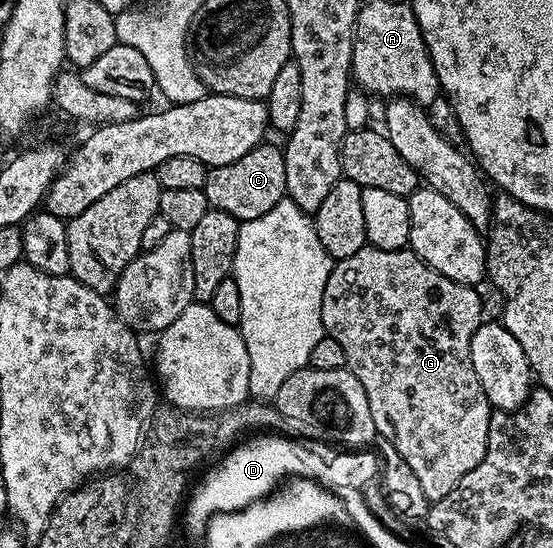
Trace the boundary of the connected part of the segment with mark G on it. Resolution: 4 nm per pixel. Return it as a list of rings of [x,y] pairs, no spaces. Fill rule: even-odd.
[[[364,247],[349,258],[336,260],[331,266],[331,274],[325,283],[325,291],[321,299],[321,319],[326,336],[332,337],[345,351],[347,360],[346,368],[365,387],[365,395],[369,399],[369,411],[373,415],[376,434],[382,440],[389,441],[394,449],[399,452],[401,459],[411,469],[415,482],[421,487],[421,491],[427,496],[428,502],[440,501],[481,459],[485,459],[485,451],[489,443],[489,423],[493,407],[477,379],[477,371],[473,371],[473,359],[471,358],[471,340],[479,325],[484,324],[483,301],[479,298],[480,290],[473,285],[462,285],[429,267],[409,247],[402,249],[377,249]]]

